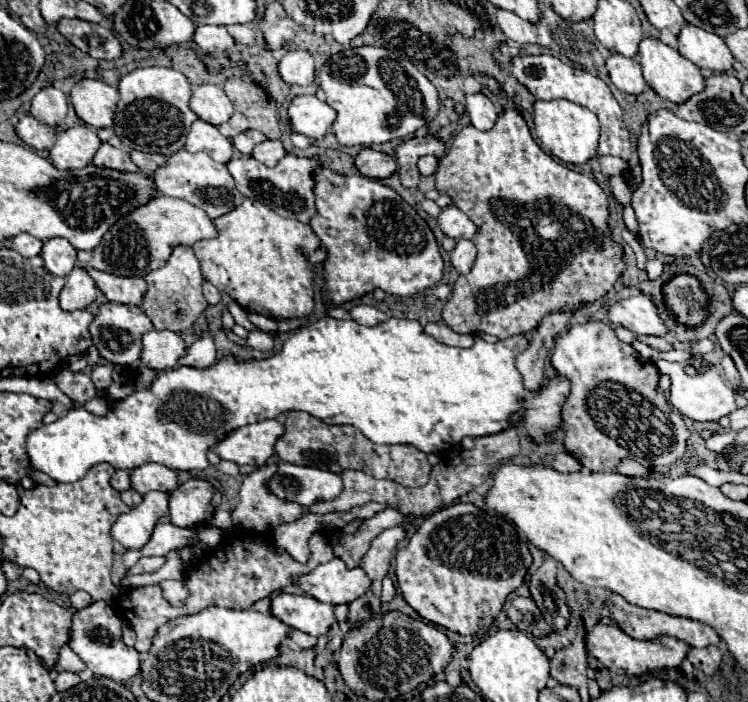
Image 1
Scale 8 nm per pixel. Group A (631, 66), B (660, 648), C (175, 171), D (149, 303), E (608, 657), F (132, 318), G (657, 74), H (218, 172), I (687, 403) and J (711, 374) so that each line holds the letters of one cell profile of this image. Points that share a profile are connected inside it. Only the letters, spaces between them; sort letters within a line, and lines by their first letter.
A
B E
C H
D
F
G
I J

